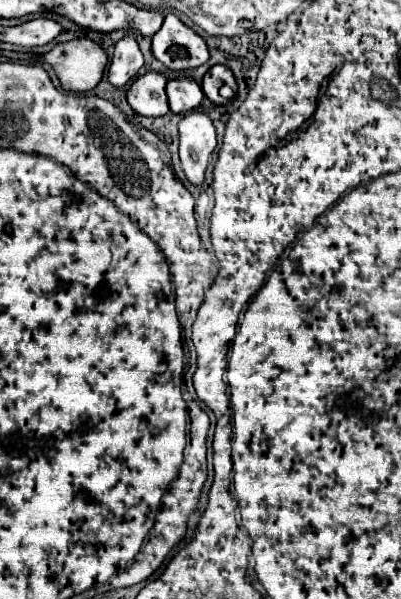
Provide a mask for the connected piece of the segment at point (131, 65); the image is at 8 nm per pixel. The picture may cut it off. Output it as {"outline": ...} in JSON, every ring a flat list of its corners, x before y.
{"outline":[[125,35,115,43,115,55,109,67,109,83,115,87,127,85,137,71,143,67,143,53,139,51,137,39,133,35]]}

